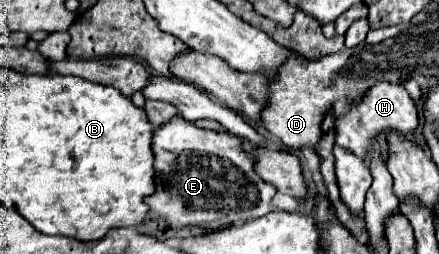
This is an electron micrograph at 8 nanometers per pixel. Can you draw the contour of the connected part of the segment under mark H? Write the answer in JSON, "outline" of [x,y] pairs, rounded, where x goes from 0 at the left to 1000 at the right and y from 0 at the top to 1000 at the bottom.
{"outline":[[[863,319],[781,469],[768,476],[763,563],[772,579],[786,579],[809,610],[836,626],[845,563],[863,524],[909,516],[913,531],[932,531],[932,524],[945,524],[950,500],[954,500],[954,445],[950,445],[941,390],[923,358],[923,343],[895,335],[882,319]]]}

